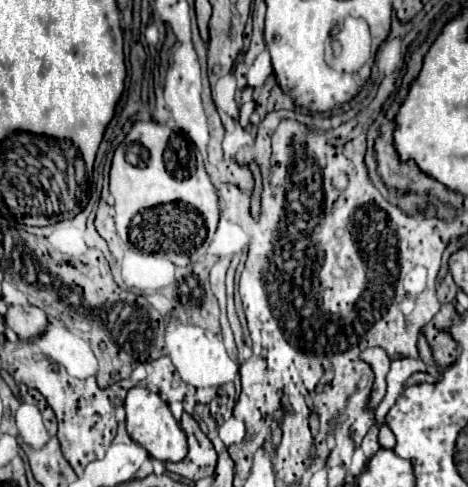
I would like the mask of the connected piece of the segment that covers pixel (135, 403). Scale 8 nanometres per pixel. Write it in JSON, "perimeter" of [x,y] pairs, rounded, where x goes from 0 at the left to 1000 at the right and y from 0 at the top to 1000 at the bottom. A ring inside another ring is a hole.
{"perimeter":[[[303,793],[278,797],[265,821],[265,838],[269,838],[269,883],[278,899],[295,908],[325,940],[346,945],[346,949],[385,949],[397,936],[402,928],[397,891],[385,879],[385,871],[372,862],[359,830],[338,809]]]}

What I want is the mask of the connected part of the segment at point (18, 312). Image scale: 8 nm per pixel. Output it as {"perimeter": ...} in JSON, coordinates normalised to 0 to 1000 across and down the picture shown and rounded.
{"perimeter":[[[21,628],[13,641],[13,669],[21,669],[43,694],[73,698],[94,686],[103,653],[85,632],[73,628]]]}

